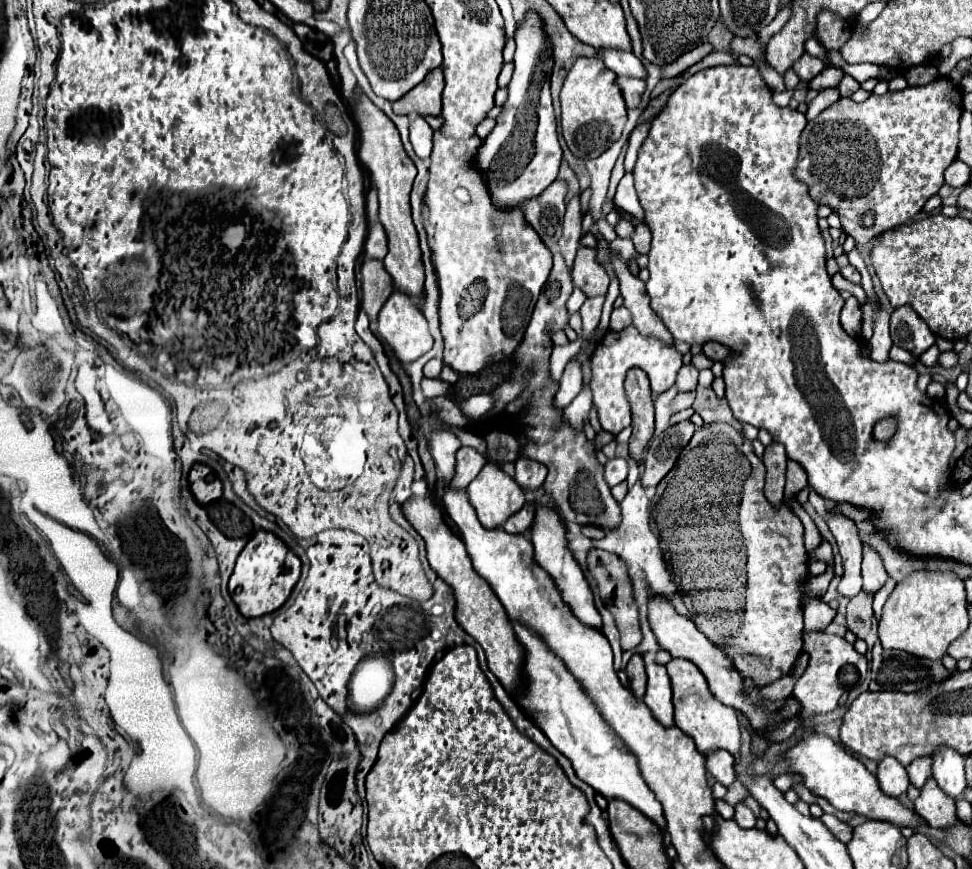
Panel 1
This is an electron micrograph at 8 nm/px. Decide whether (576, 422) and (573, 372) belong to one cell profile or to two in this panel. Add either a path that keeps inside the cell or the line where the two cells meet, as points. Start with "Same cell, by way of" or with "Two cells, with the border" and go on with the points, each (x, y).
Two cells, with the border (564, 409), (579, 395), (579, 392), (581, 392), (581, 390), (583, 389), (583, 370), (581, 368), (582, 363)

